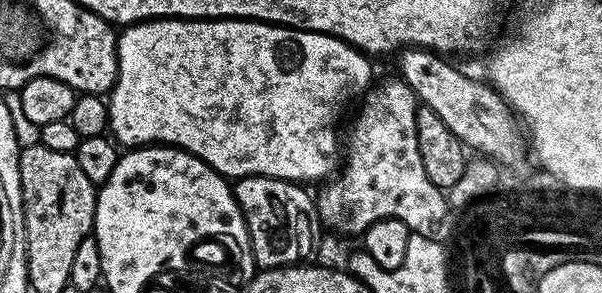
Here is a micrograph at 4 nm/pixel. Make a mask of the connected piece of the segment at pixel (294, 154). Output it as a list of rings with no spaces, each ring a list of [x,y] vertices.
[[[146,19],[144,23],[130,23],[117,36],[117,83],[113,86],[112,91],[107,96],[109,104],[109,126],[112,138],[118,144],[126,143],[126,148],[132,149],[142,145],[168,145],[170,147],[180,147],[183,151],[190,151],[195,157],[199,157],[203,161],[207,161],[207,165],[211,165],[211,169],[215,169],[221,175],[230,181],[236,181],[247,177],[248,175],[266,175],[267,177],[275,177],[276,179],[290,179],[292,183],[300,183],[302,185],[310,185],[316,179],[320,181],[328,180],[330,177],[336,176],[339,171],[337,162],[343,159],[343,143],[337,140],[337,131],[333,126],[337,123],[337,114],[344,109],[345,103],[349,103],[353,98],[364,96],[369,90],[373,79],[373,67],[370,56],[363,51],[358,51],[356,47],[352,47],[349,43],[343,43],[337,40],[334,35],[324,35],[318,31],[307,31],[298,33],[294,28],[274,25],[272,23],[263,23],[256,19]]]

